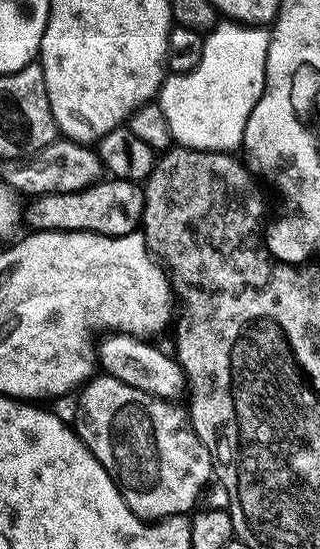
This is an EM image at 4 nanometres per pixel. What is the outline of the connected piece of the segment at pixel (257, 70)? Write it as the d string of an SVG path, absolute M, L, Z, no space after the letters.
M226 19L215 24L204 38L199 63L186 73L171 72L163 80L156 102L162 109L171 138L181 148L234 151L241 146L248 115L252 115L252 107L256 107L266 86L266 52L270 46L270 35L265 28L257 25L243 25Z

